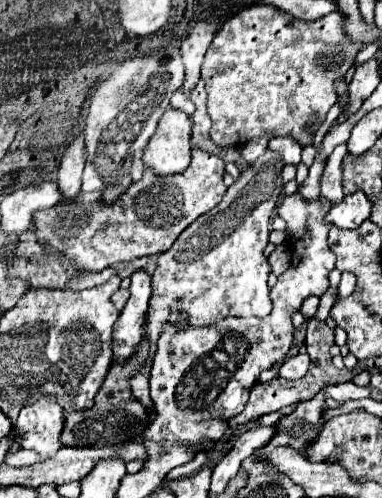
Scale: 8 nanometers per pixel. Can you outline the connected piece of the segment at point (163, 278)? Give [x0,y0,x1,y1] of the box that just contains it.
[131,148,283,414]

